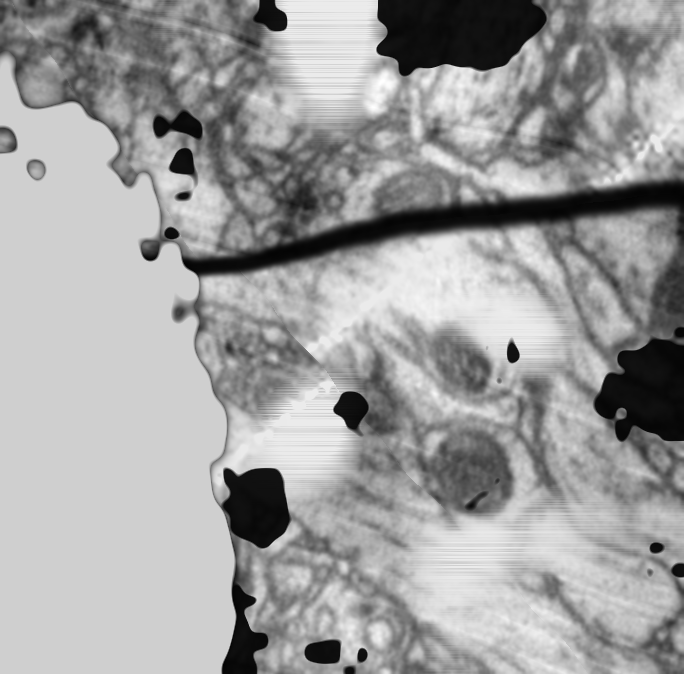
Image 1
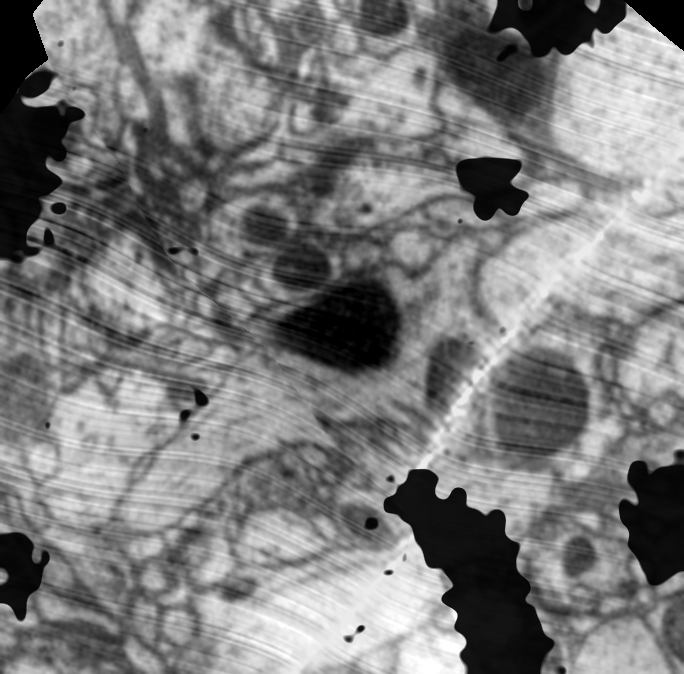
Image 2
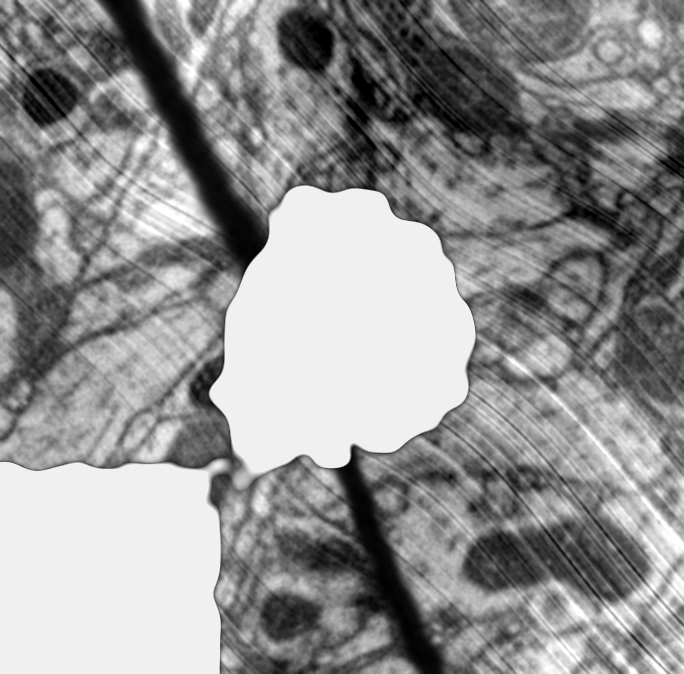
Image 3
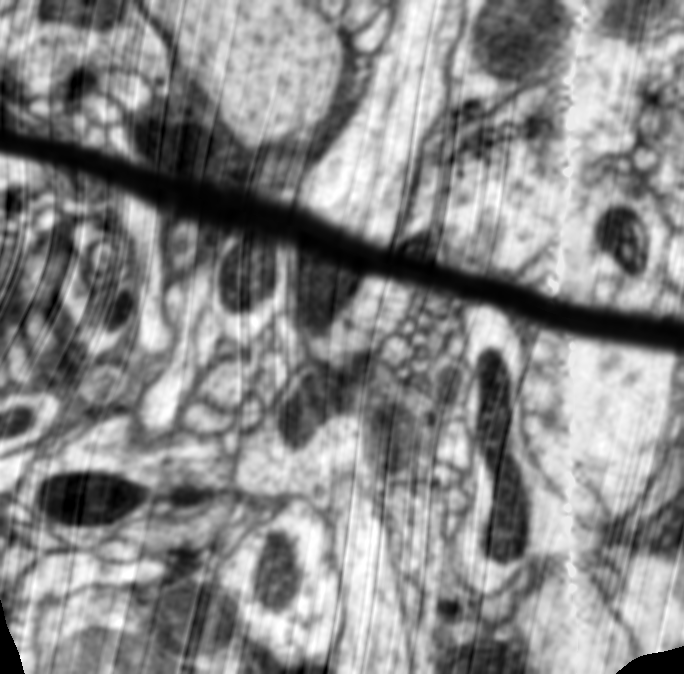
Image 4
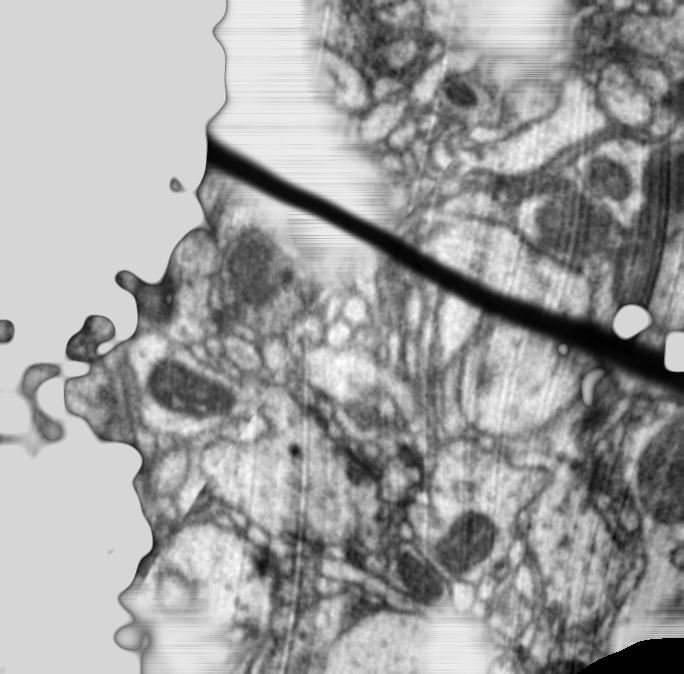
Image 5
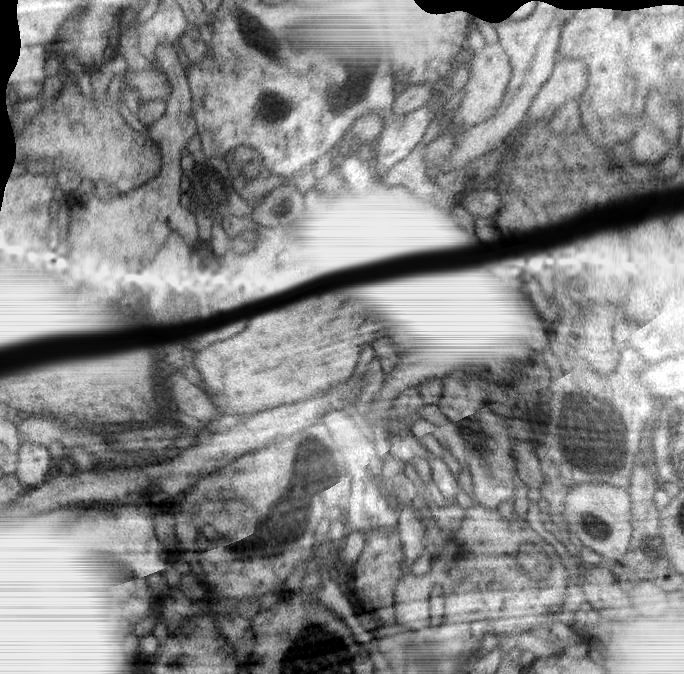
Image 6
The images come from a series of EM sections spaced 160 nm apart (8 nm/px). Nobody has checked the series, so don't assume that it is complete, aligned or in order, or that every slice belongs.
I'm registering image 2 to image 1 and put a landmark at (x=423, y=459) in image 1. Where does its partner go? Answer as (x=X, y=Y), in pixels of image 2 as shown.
(x=507, y=443)

